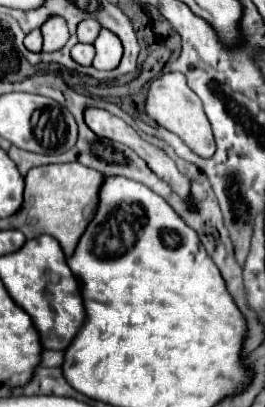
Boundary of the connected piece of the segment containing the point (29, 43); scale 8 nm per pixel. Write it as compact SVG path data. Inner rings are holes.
M34 29L34 31L30 31L28 35L26 35L26 39L24 39L24 45L26 45L26 49L30 49L30 51L42 51L42 33L40 33L40 29Z

